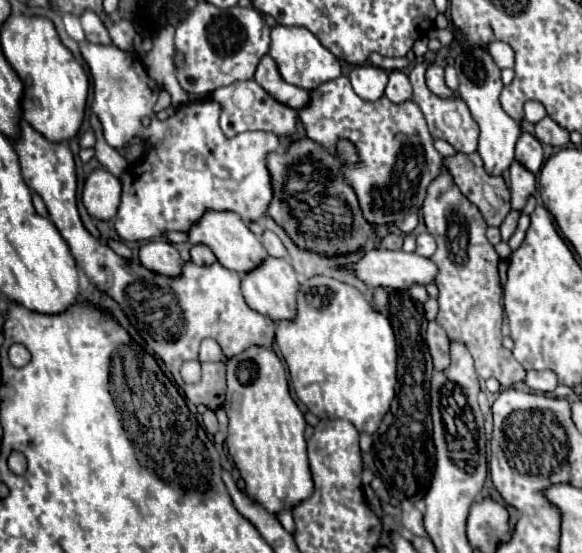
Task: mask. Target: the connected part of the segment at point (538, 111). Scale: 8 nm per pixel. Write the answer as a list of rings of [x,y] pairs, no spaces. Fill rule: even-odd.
[[[528,101],[524,111],[526,111],[526,121],[530,123],[538,123],[546,115],[546,109],[544,105],[540,105],[540,101]]]

